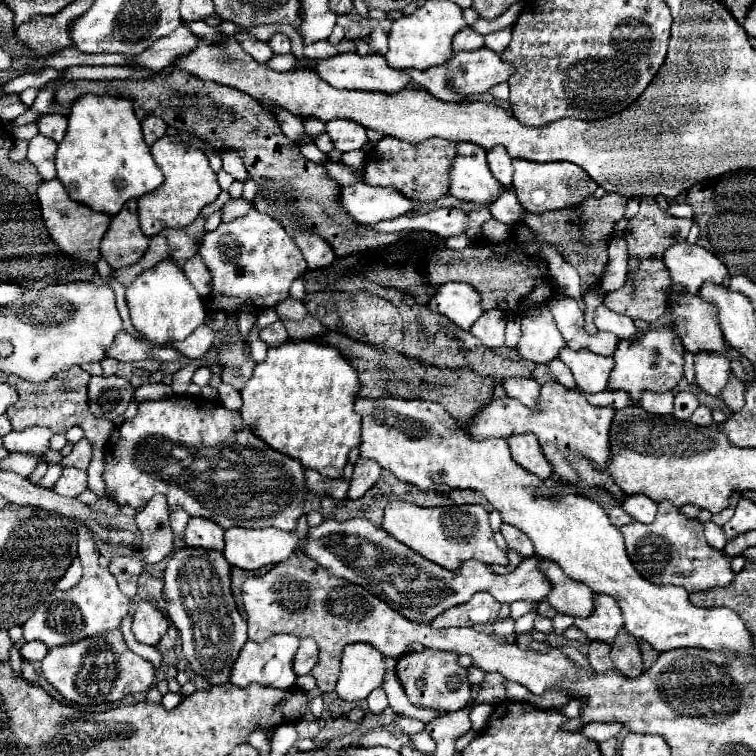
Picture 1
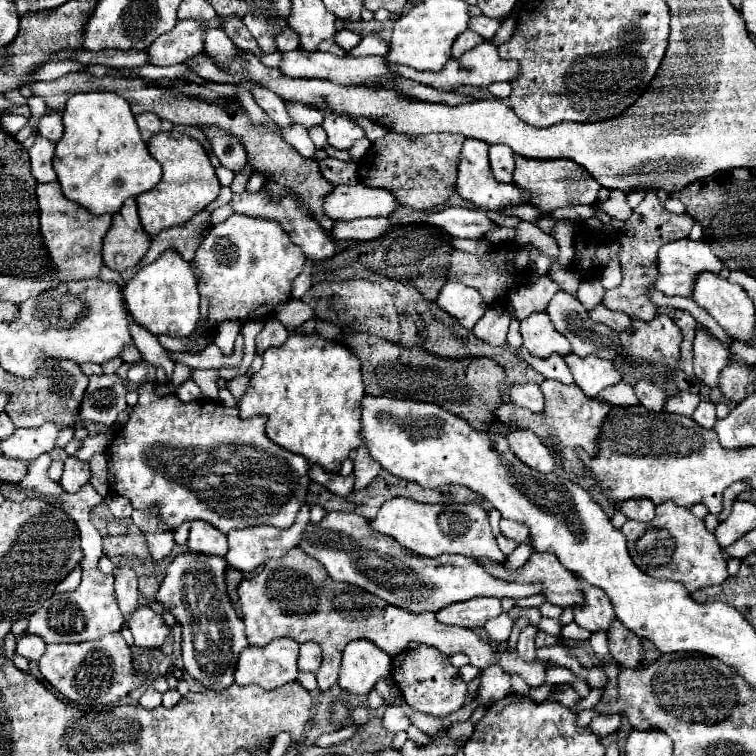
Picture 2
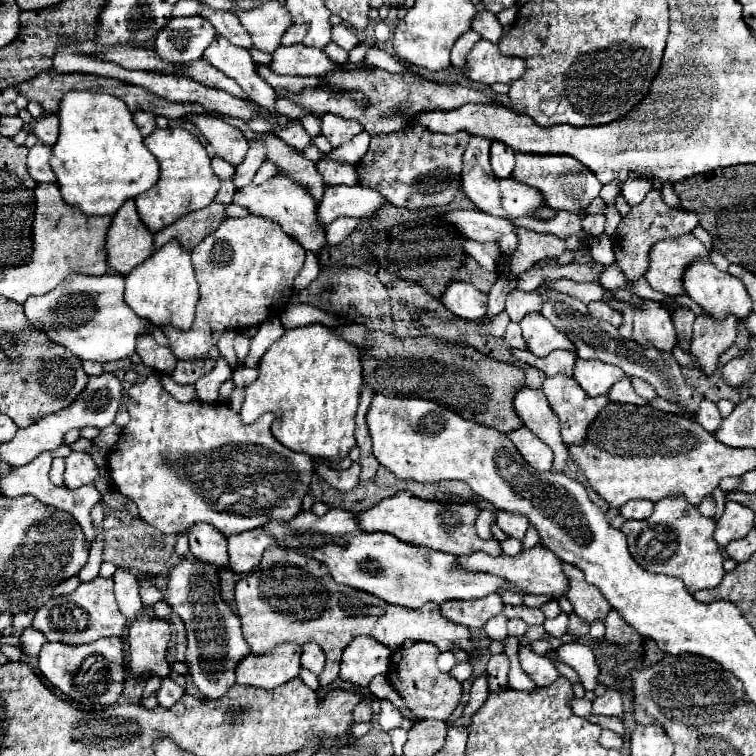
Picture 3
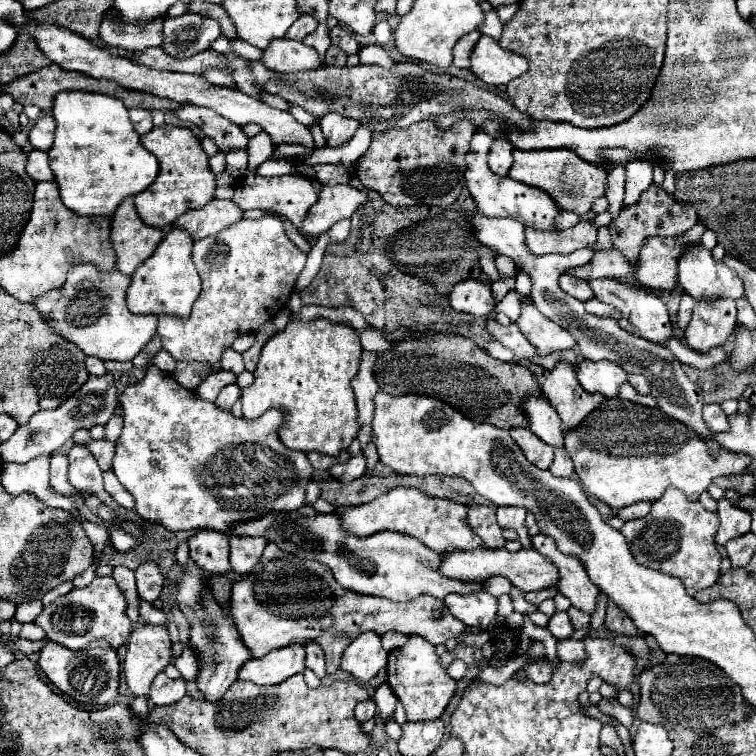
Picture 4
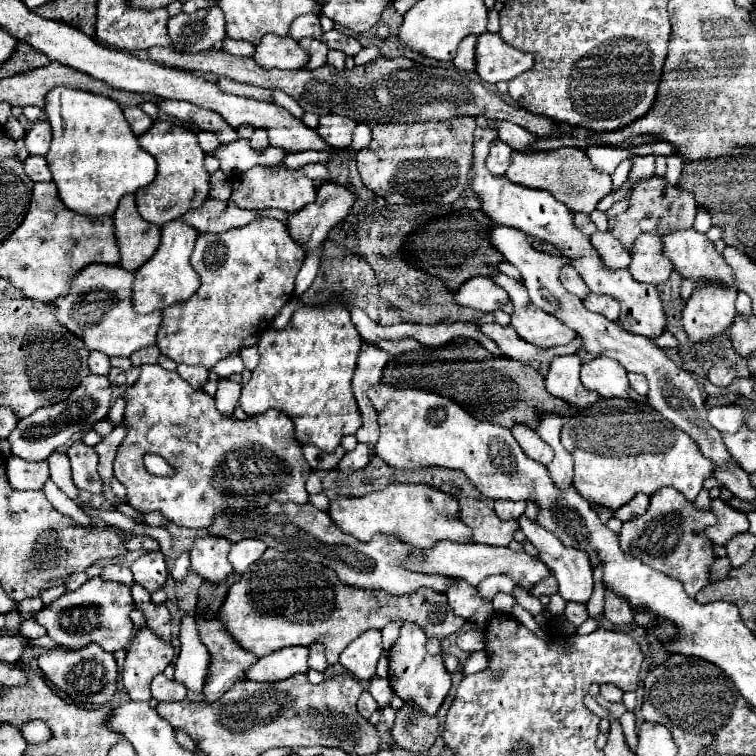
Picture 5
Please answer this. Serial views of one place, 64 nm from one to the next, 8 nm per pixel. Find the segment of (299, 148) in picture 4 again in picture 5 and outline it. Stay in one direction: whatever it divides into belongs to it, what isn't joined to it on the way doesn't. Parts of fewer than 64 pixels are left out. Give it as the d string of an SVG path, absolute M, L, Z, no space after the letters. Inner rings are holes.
M236 140L232 144L220 146L212 156L220 160L220 169L226 174L240 174L250 170L252 166L260 164L278 164L288 152L278 148L266 148L262 152L256 152L250 148L248 140Z

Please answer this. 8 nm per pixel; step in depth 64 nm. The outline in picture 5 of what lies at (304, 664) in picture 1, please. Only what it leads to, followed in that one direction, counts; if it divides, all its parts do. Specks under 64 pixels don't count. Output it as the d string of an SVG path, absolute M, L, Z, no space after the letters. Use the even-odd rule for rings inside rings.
M310 644L310 646L308 646L308 650L310 650L308 666L310 666L312 670L326 672L328 664L326 664L326 658L324 658L324 646L322 646L322 644Z

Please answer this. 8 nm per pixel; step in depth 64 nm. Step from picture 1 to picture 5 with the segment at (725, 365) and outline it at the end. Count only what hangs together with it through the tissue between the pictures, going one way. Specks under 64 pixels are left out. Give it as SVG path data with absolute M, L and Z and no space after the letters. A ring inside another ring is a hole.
M702 284L682 310L682 326L690 342L704 344L728 332L736 316L736 292L732 288Z

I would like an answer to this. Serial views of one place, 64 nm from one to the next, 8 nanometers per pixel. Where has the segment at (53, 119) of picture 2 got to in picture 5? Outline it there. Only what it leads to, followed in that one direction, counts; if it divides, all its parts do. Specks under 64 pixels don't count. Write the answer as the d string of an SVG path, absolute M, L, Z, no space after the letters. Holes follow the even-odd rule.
M38 120L26 132L24 142L26 142L26 148L28 148L30 154L44 156L48 152L48 148L50 148L50 142L52 142L52 138L50 138L50 124L46 120Z

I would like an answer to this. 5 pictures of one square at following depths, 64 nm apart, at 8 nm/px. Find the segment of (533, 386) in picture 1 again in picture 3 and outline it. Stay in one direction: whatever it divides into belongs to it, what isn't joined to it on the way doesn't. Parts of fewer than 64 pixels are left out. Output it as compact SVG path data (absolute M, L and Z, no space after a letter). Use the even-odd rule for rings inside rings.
M536 388L518 390L518 394L514 396L514 410L520 416L520 420L524 422L524 426L528 426L540 440L544 440L552 448L554 470L564 472L568 466L568 462L566 462L568 450L560 438L558 418L552 412L552 408L548 406L548 400L542 394L542 390L536 390Z

